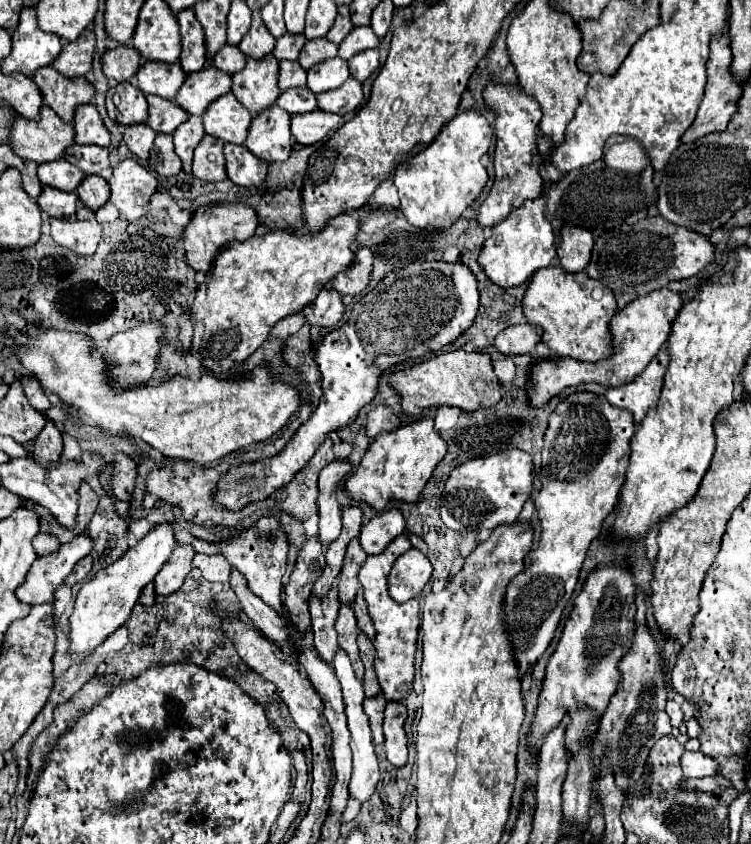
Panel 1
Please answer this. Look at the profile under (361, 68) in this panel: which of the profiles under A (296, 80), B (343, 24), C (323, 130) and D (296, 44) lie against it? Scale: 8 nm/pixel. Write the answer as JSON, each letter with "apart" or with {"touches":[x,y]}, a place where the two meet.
{"A":"apart","B":"apart","C":"apart","D":"apart"}

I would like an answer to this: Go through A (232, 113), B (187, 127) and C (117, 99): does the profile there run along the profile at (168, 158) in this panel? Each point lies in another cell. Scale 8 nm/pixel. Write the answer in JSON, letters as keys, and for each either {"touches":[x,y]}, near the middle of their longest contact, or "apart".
{"A":"apart","B":{"touches":[175,152]},"C":"apart"}

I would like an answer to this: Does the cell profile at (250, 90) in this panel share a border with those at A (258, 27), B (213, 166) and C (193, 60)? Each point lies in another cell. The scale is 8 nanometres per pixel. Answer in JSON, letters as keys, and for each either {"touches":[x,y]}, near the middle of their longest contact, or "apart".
{"A":{"touches":[259,57]},"B":"apart","C":"apart"}

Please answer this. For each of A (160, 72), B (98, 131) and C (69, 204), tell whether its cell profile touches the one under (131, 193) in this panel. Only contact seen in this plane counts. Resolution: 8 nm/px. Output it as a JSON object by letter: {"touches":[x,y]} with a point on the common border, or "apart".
{"A":"apart","B":"apart","C":"apart"}

